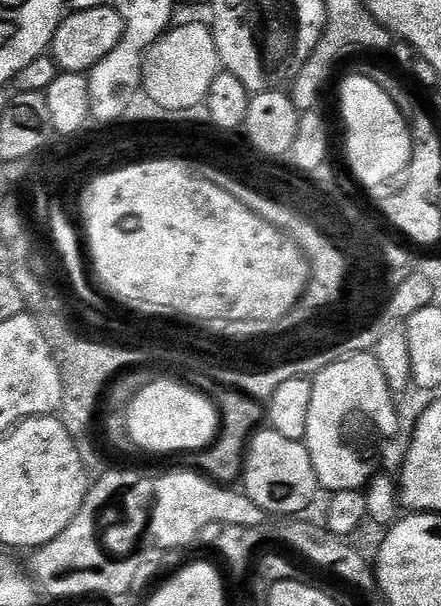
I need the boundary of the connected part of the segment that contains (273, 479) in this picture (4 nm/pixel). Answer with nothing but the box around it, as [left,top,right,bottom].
[242,427,318,515]

